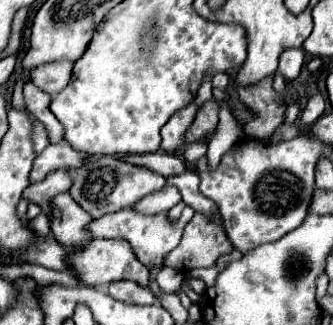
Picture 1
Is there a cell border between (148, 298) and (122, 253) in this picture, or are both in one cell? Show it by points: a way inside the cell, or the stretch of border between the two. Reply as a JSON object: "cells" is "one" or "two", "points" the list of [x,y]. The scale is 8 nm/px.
{"cells":"two","points":[[106,287],[110,283],[113,283],[114,281],[121,281],[124,279],[139,282],[139,284],[143,286],[149,286]]}

